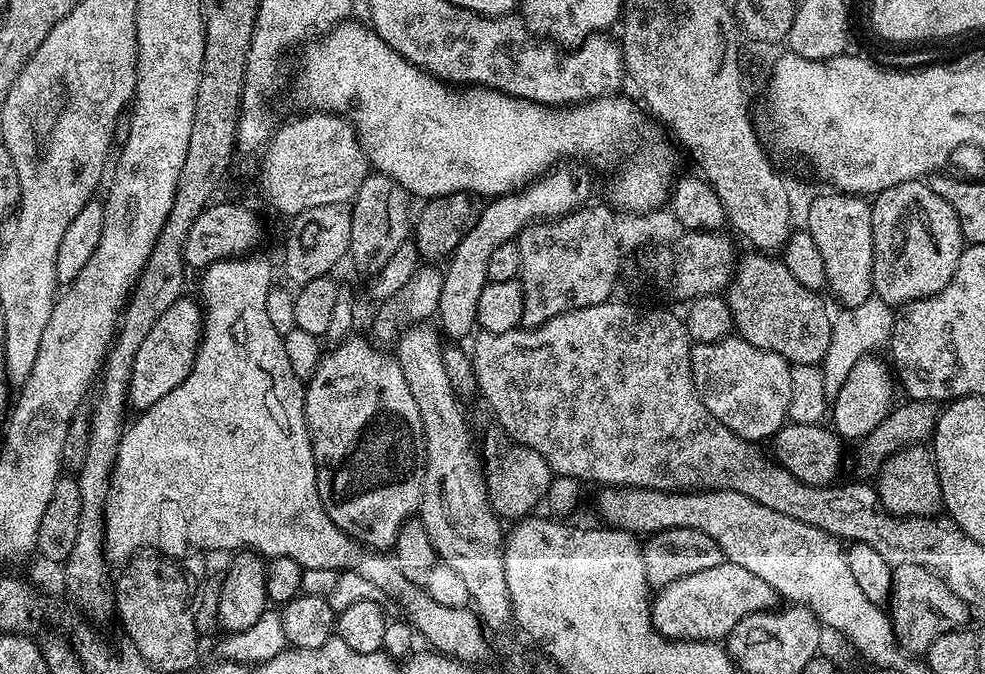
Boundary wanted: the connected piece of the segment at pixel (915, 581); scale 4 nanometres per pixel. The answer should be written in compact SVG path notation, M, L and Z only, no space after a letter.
M917 564L895 565L892 573L890 615L896 642L908 654L927 654L942 634L963 629L968 620L969 605L950 590L937 572Z

